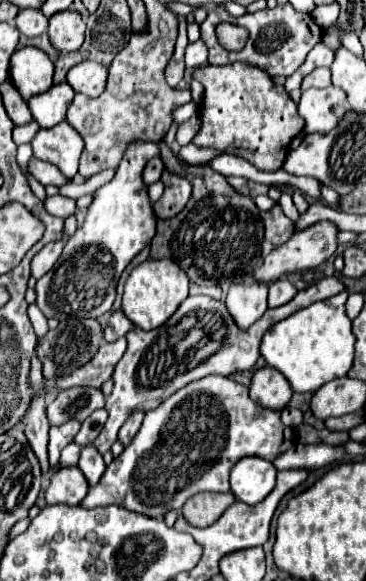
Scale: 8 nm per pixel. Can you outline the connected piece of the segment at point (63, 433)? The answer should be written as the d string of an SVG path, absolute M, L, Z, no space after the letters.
M69 420L61 426L51 426L51 430L49 430L49 462L51 462L51 466L55 466L59 462L61 450L73 442L75 434L79 432L79 426L81 424L75 420Z

